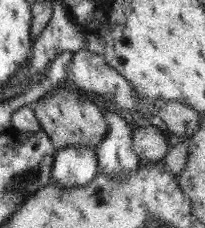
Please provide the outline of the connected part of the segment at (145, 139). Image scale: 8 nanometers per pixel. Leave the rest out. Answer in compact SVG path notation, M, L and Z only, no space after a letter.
M146 125L132 130L130 149L139 163L161 162L167 147L166 141L154 126Z

